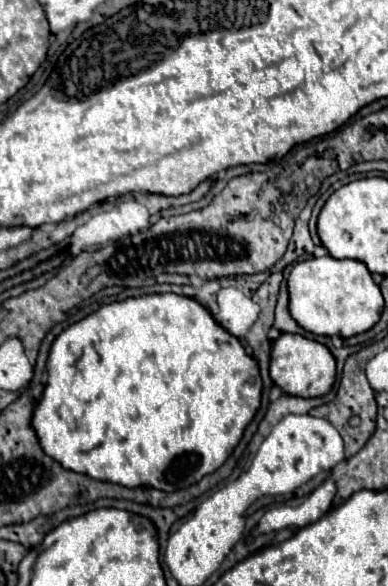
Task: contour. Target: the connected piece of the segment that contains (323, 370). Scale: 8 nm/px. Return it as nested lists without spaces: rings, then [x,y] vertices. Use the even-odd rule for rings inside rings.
[[[281,333],[281,337],[273,343],[269,355],[269,375],[273,383],[283,389],[285,395],[299,395],[303,399],[311,399],[323,397],[331,391],[335,381],[335,359],[325,345],[305,339],[301,335]]]

